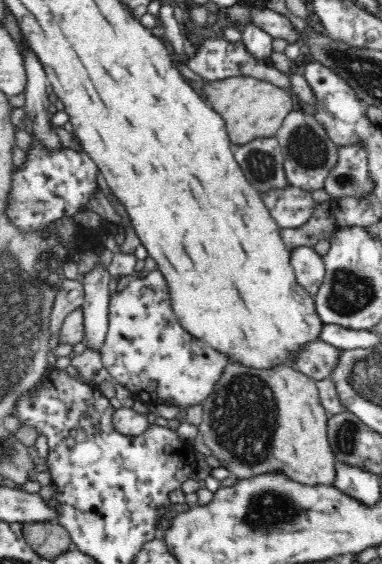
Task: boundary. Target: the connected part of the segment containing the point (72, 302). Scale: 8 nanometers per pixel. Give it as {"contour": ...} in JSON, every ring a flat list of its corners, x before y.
{"contour":[[65,279,62,287,57,291,49,319,50,348,55,349,58,346,58,331,60,331,62,321,64,321,66,315,81,307,83,299,82,283,77,280]]}

